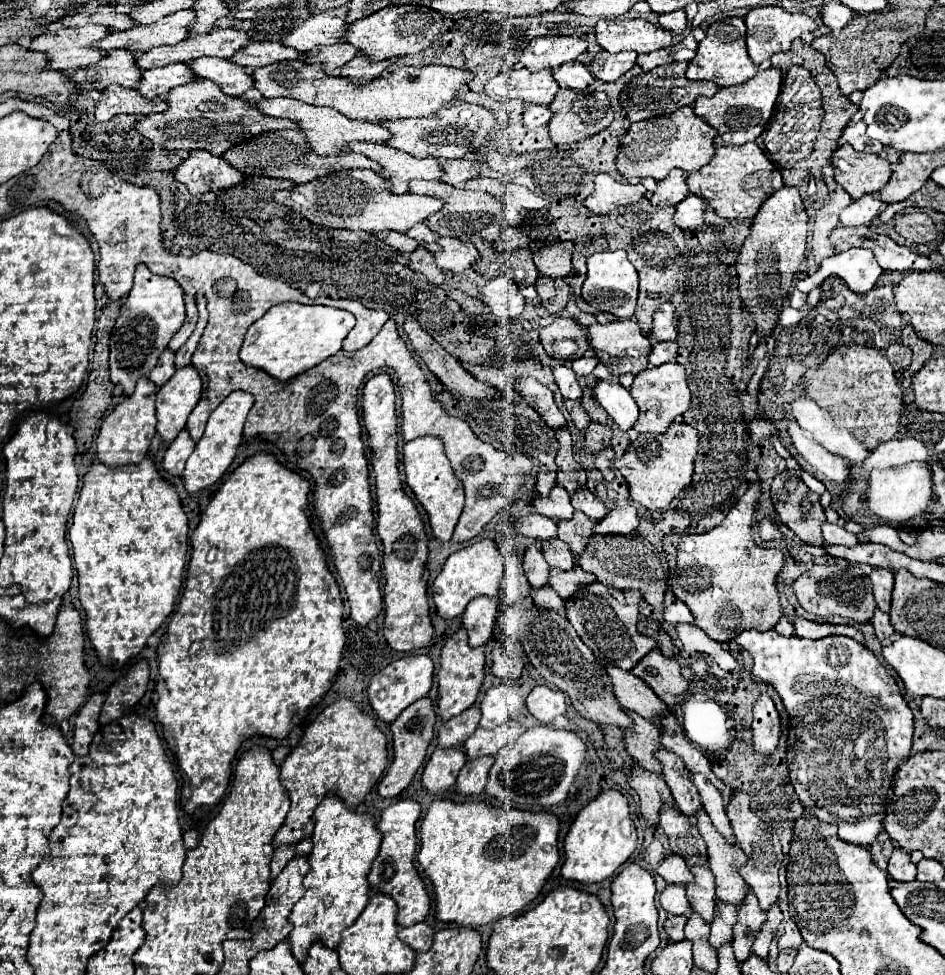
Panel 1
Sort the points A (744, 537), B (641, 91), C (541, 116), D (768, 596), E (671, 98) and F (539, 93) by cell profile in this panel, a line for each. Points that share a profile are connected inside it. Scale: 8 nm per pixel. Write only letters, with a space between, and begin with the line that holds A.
A D
B E
C
F

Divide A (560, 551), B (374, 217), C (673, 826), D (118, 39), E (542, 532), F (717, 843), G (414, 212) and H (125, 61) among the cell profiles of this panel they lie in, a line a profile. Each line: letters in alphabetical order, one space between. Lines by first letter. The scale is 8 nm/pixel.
A
B G
C
D
E
F
H

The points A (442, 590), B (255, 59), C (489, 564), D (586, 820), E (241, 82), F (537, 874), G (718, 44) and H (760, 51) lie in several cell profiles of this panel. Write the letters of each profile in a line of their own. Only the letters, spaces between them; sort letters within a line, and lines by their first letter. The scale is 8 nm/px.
A C
B
D
E
F
G
H

